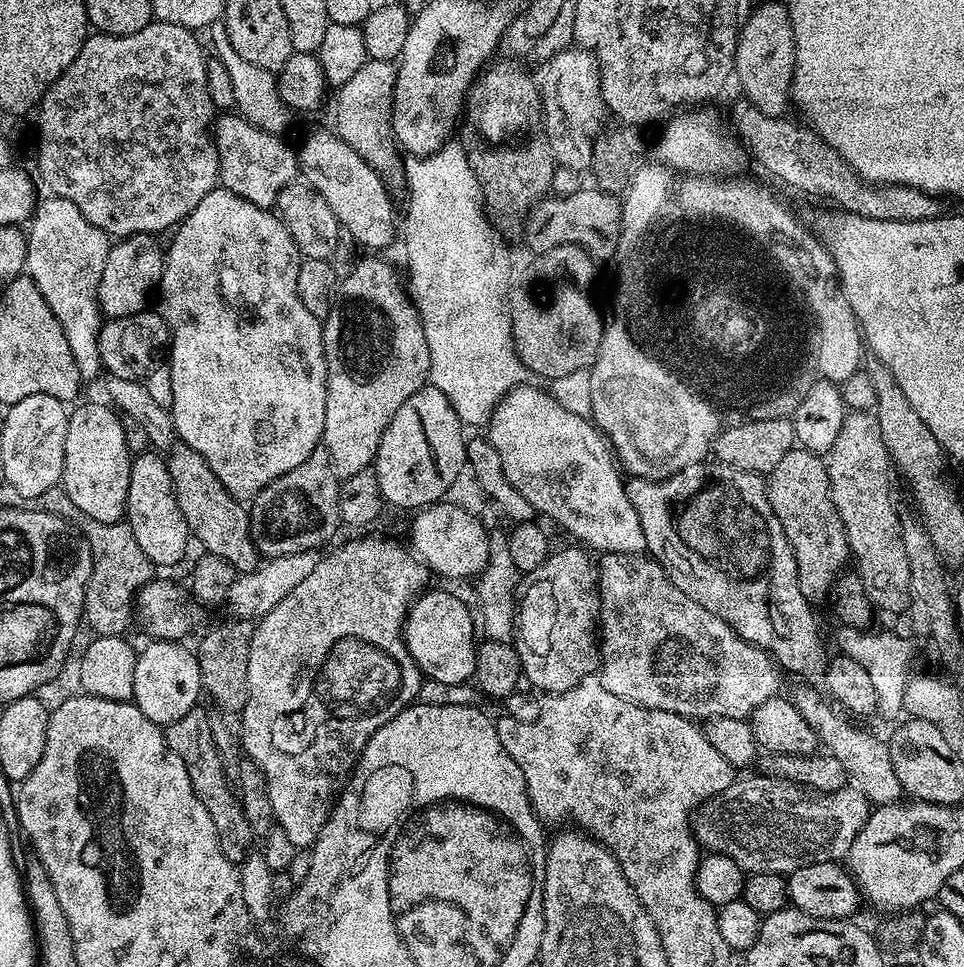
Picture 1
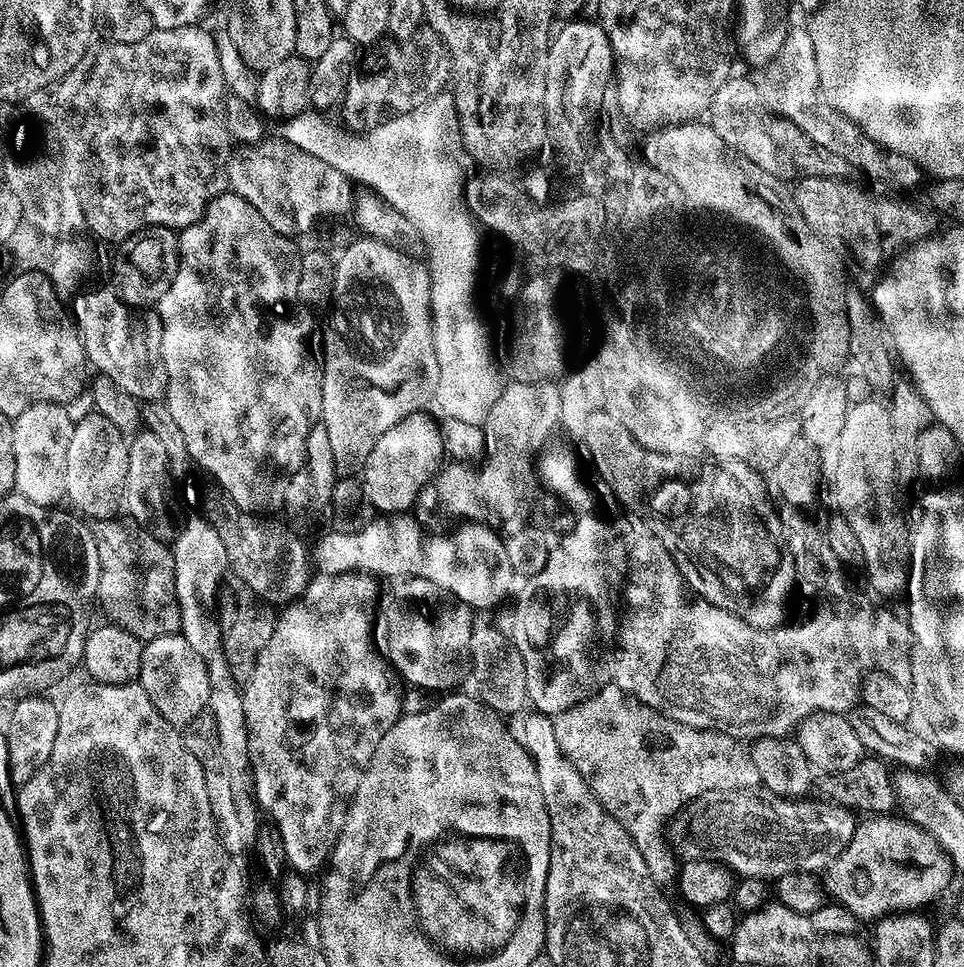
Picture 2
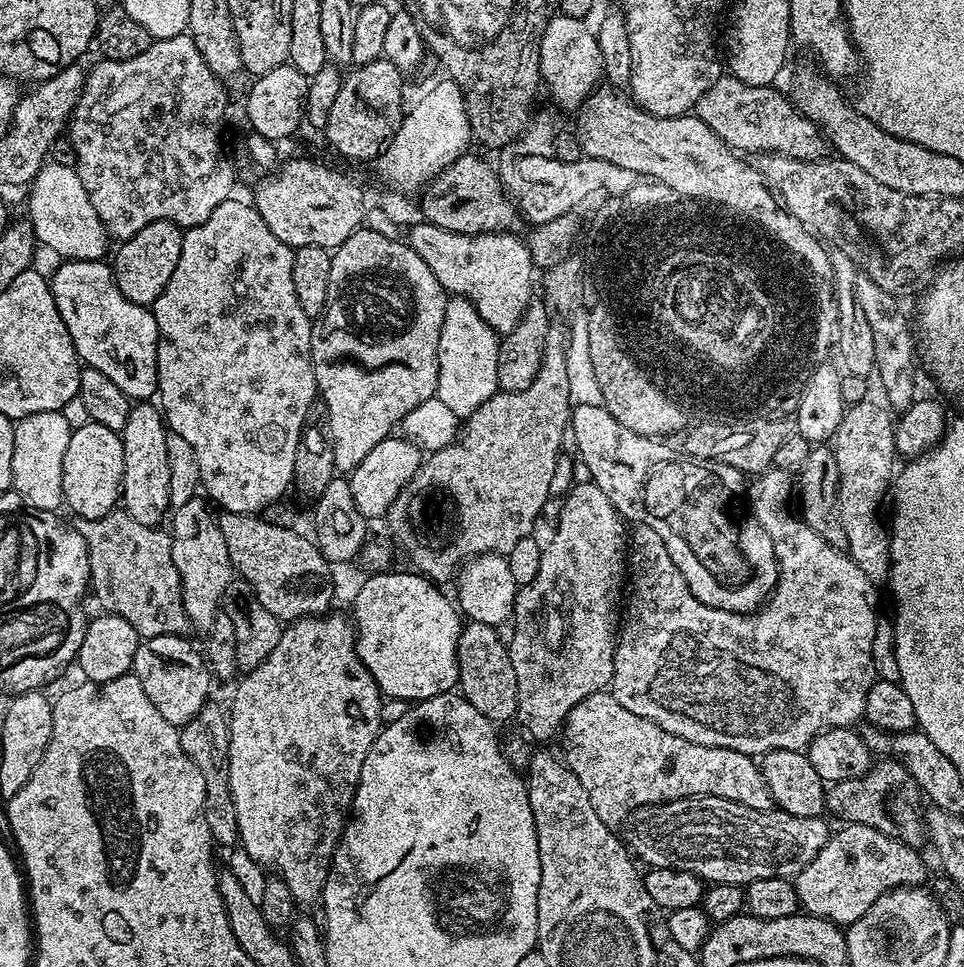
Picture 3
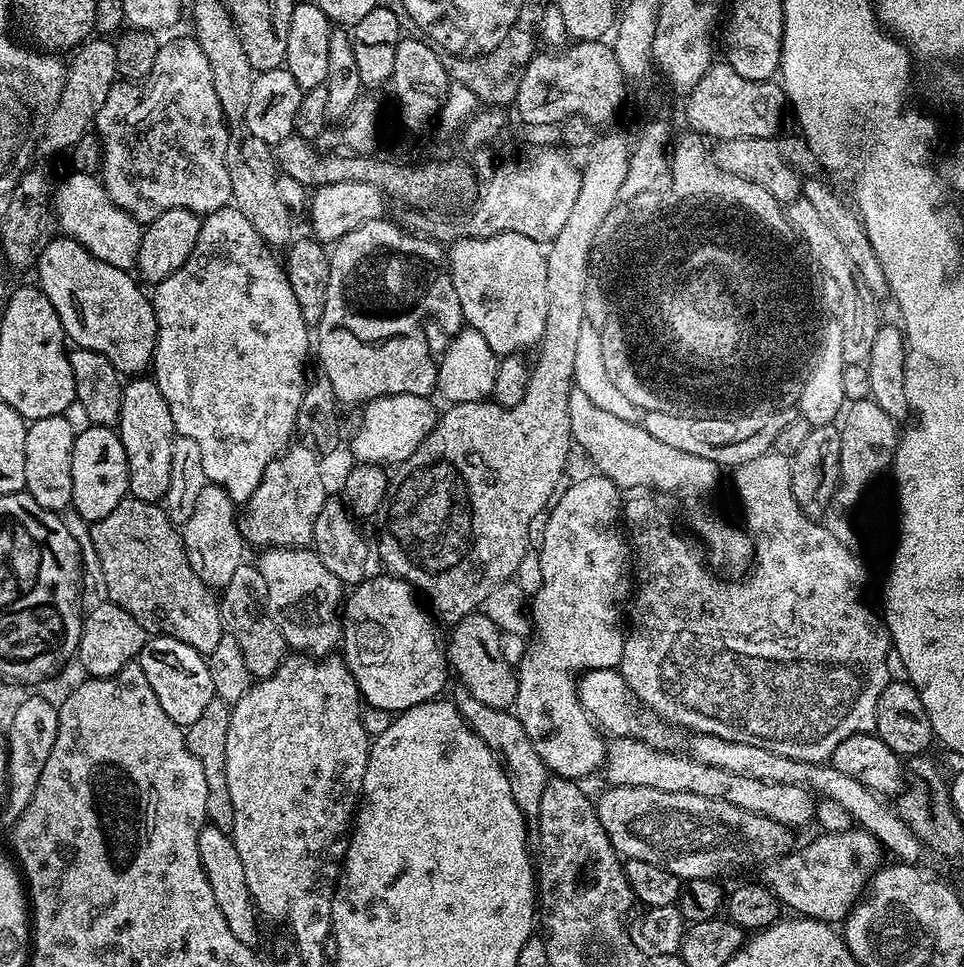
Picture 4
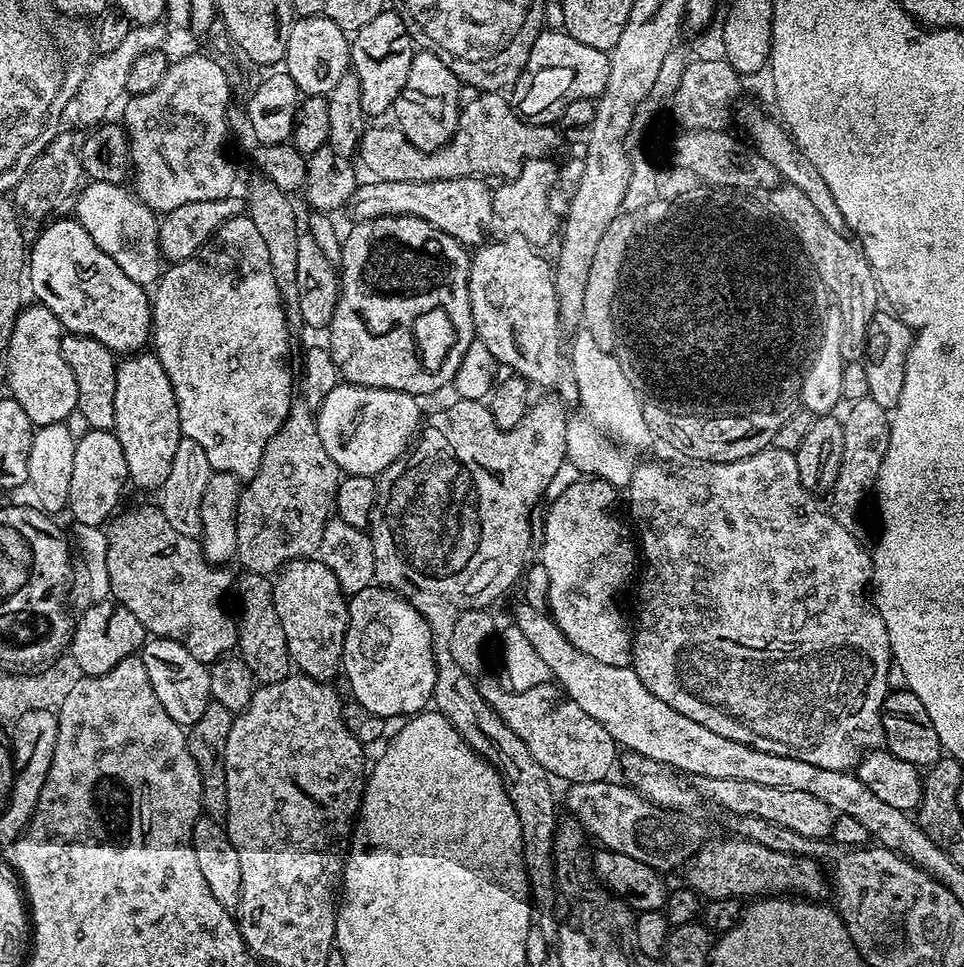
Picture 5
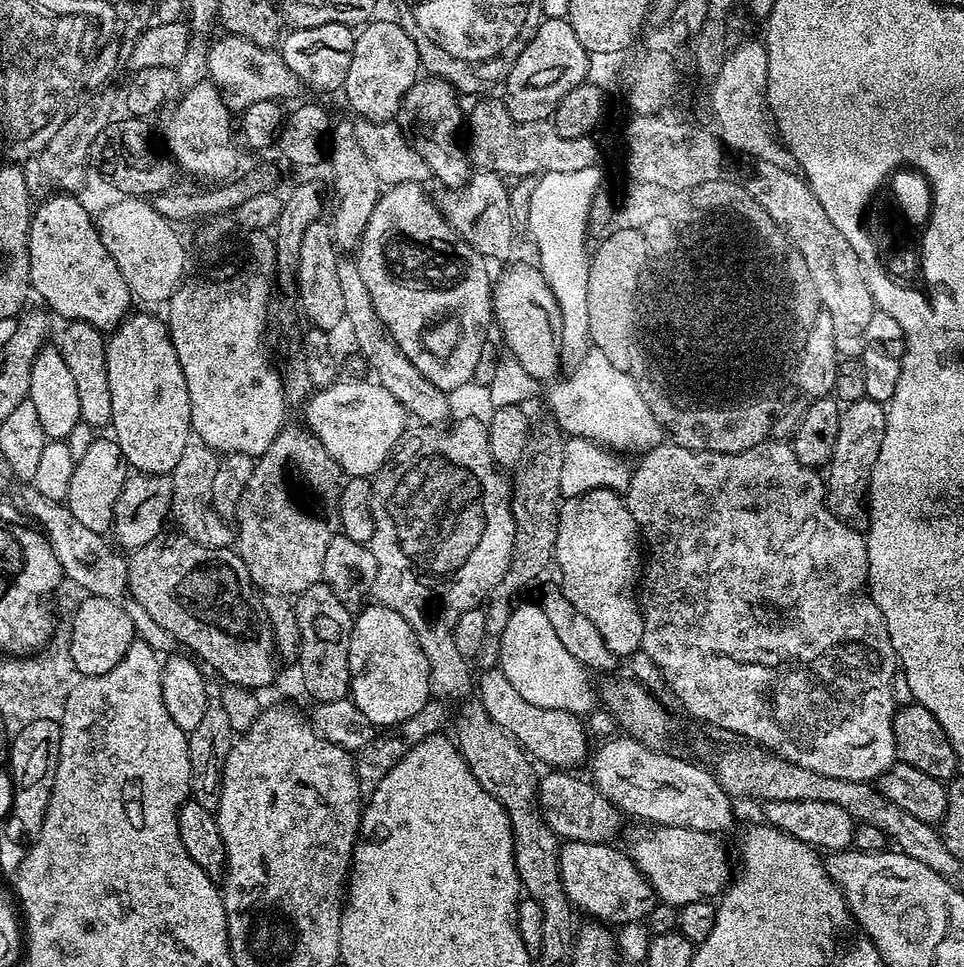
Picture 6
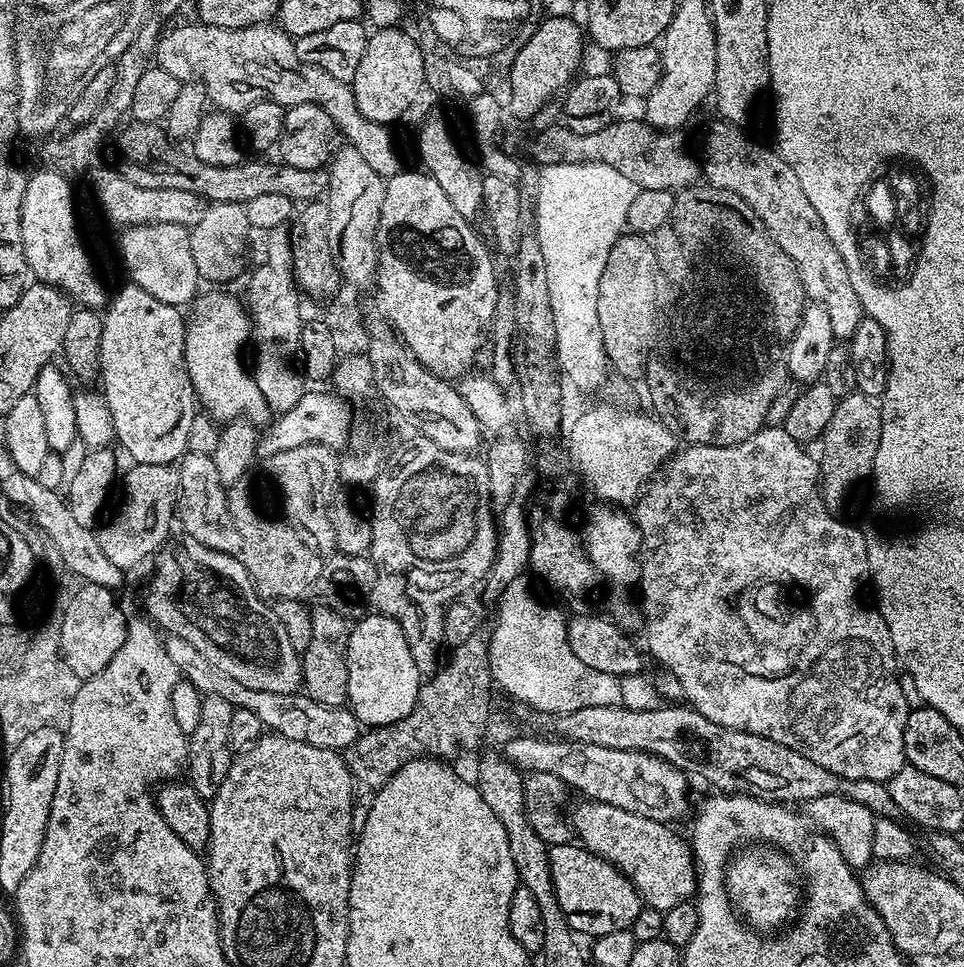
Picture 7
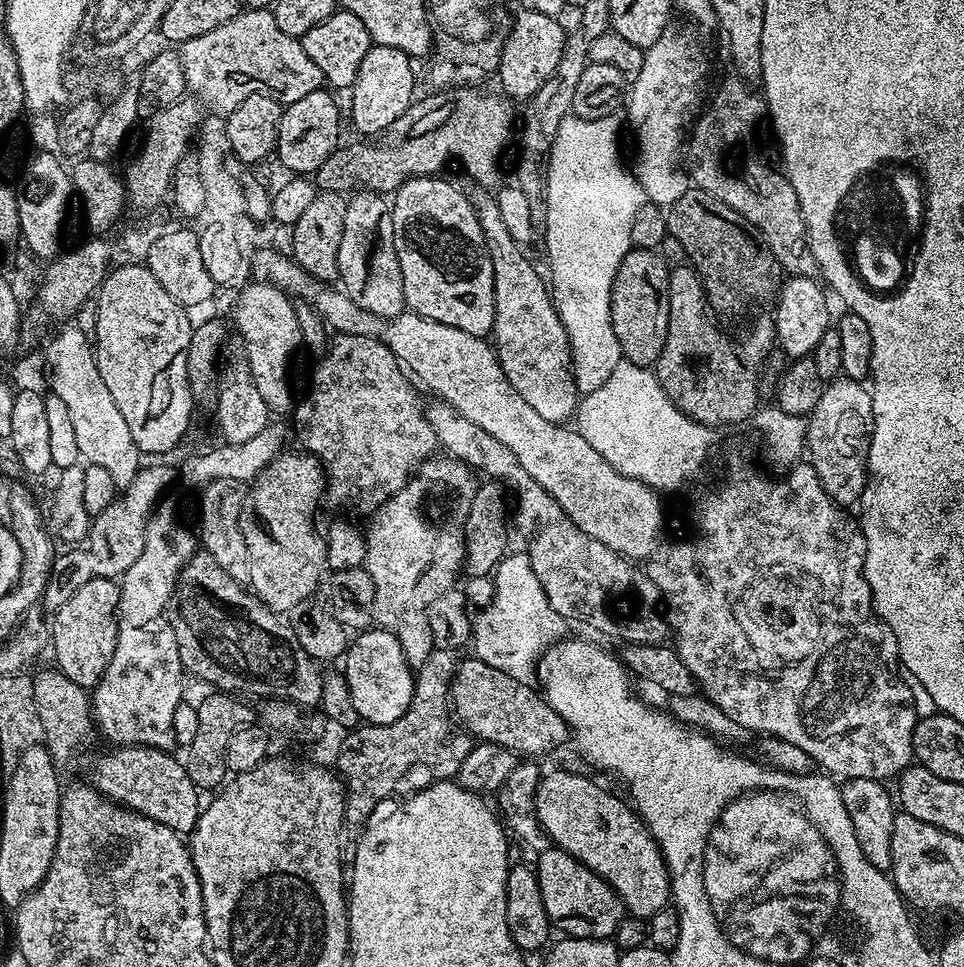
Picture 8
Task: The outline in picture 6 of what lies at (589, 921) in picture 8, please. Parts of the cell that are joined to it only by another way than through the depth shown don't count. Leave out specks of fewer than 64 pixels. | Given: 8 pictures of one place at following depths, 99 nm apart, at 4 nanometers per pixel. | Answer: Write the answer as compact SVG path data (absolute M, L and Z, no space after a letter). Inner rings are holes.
M569 840L560 845L560 873L568 901L573 909L582 911L608 926L647 921L650 910L658 903L654 886L638 870L623 847Z

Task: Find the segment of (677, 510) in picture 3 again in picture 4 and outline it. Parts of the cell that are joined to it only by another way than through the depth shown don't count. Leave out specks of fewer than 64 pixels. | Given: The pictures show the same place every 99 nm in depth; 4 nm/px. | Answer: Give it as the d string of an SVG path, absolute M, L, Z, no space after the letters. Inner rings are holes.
M573 387L570 394L570 430L573 441L584 447L584 452L596 463L595 471L610 478L621 490L655 490L660 494L676 492L678 499L688 511L688 520L696 527L696 532L708 543L712 556L725 568L725 573L743 573L754 560L754 541L743 527L735 528L727 524L712 509L712 499L716 496L716 487L720 484L721 465L694 454L682 454L682 450L673 450L658 442L658 438L646 434L646 430L636 422L618 418L602 410L602 406L590 402L582 390Z

